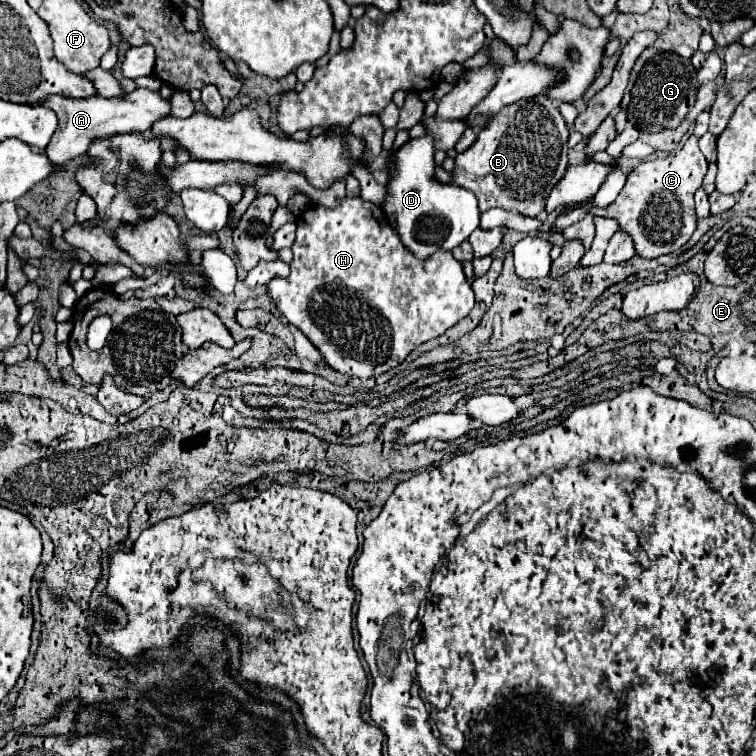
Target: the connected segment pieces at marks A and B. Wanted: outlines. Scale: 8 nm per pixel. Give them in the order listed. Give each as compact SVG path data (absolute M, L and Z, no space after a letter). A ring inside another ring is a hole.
M134 89L132 93L126 93L124 97L114 97L114 99L106 99L102 95L92 95L84 99L48 95L42 103L54 109L56 115L60 117L60 133L54 133L52 141L46 147L46 155L54 163L66 163L86 153L88 147L94 143L94 139L108 139L120 133L144 133L152 127L154 121L170 113L170 103L150 89Z
M546 95L520 99L494 115L478 133L474 145L456 155L454 185L474 191L480 201L480 211L502 207L516 209L528 217L538 217L546 195L550 195L568 167L566 153L568 127L558 107Z

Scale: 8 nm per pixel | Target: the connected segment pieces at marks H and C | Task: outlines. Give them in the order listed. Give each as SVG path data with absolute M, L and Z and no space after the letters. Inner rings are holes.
M344 197L334 209L312 205L298 217L296 225L290 275L272 279L268 291L288 323L296 325L318 347L326 363L344 375L364 379L386 373L400 365L420 343L442 335L474 307L474 291L462 271L462 263L452 253L442 251L428 259L408 253L382 207L362 197Z
M702 111L696 119L694 133L686 141L686 145L672 155L670 159L656 159L640 163L626 179L624 189L618 199L604 209L592 209L586 219L570 225L564 231L564 239L582 239L588 249L594 239L594 217L610 217L616 219L620 229L630 233L636 245L636 255L640 257L660 257L664 253L674 253L680 249L696 229L696 211L694 211L694 193L702 185L702 179L708 171L708 161L698 149L698 139L708 131L710 111Z

